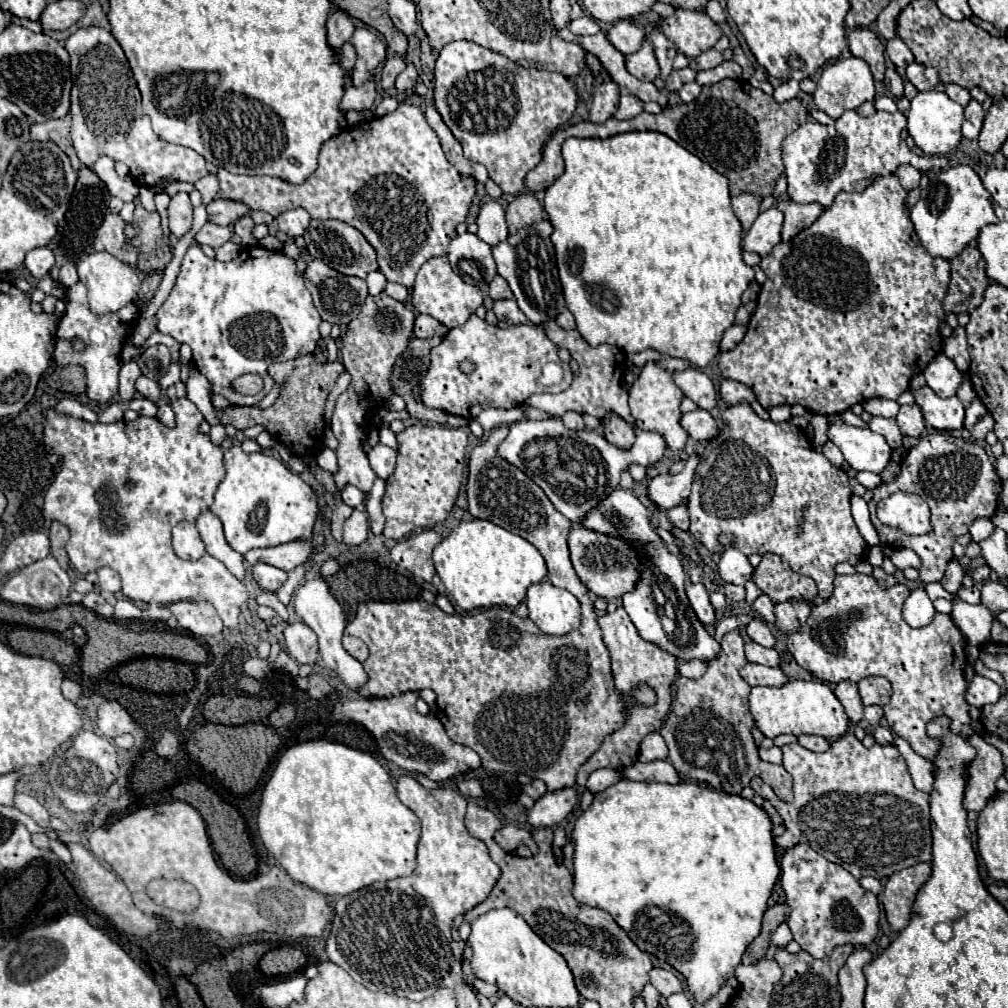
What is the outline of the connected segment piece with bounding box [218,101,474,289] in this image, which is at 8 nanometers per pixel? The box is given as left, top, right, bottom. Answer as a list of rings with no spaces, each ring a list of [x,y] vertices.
[[[400,103],[396,111],[380,117],[380,119],[372,119],[372,121],[364,121],[356,127],[346,127],[344,129],[346,133],[340,133],[336,137],[332,137],[330,141],[326,141],[322,145],[322,151],[320,151],[320,157],[318,157],[318,169],[312,173],[312,177],[308,181],[304,181],[302,185],[290,185],[290,183],[284,183],[282,179],[276,179],[276,177],[266,177],[266,175],[256,175],[256,177],[248,177],[248,175],[234,175],[234,173],[228,173],[226,169],[218,169],[218,181],[220,181],[220,195],[224,199],[230,199],[230,201],[238,201],[238,203],[244,203],[248,205],[250,209],[260,209],[260,211],[266,211],[270,213],[272,217],[278,217],[280,213],[288,211],[288,209],[306,209],[310,213],[312,219],[340,219],[352,227],[356,227],[368,241],[370,245],[376,249],[378,253],[378,265],[380,265],[380,273],[384,273],[384,277],[388,281],[394,281],[394,283],[402,283],[406,285],[408,289],[414,285],[414,277],[418,273],[418,269],[422,267],[424,261],[428,261],[430,257],[436,257],[436,255],[446,255],[448,251],[448,245],[452,241],[452,237],[456,237],[456,225],[458,223],[464,223],[466,219],[466,213],[468,213],[468,207],[472,203],[472,197],[474,197],[474,179],[472,177],[466,177],[466,181],[462,181],[460,173],[448,163],[448,159],[444,157],[444,151],[440,147],[440,141],[436,137],[436,133],[432,133],[432,127],[428,125],[424,113],[420,111],[420,107],[416,105],[408,105],[408,103]]]

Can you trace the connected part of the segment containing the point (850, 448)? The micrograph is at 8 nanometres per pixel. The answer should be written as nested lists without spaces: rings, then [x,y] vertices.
[[[840,415],[828,417],[832,425],[828,427],[830,441],[842,451],[848,465],[856,471],[872,471],[880,475],[890,463],[892,449],[882,435],[870,431],[868,427],[850,427]]]

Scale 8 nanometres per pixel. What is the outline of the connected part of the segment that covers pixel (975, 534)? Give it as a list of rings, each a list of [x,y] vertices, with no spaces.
[[[976,519],[976,521],[970,525],[970,537],[972,537],[972,541],[976,541],[976,543],[984,541],[992,531],[994,531],[994,525],[992,525],[990,519]]]

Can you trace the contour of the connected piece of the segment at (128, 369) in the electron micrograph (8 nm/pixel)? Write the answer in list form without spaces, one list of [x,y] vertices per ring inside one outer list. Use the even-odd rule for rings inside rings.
[[[132,359],[130,363],[124,363],[122,369],[120,369],[120,397],[124,401],[130,401],[134,397],[134,381],[136,377],[140,375],[140,369],[138,369],[138,359]]]

